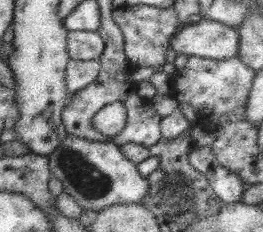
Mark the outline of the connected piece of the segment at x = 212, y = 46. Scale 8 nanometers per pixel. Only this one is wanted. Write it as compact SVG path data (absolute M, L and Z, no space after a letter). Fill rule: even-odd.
M206 19L187 25L174 33L169 48L175 54L227 61L237 56L238 31L225 24Z

